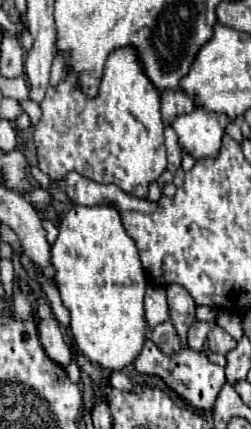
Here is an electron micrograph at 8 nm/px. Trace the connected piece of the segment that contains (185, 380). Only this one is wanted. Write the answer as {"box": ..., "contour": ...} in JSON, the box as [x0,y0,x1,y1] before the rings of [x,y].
{"box":[134,339,226,411],"contour":[[[146,339],[142,353],[138,355],[138,359],[134,361],[136,371],[140,373],[150,373],[150,375],[160,375],[168,387],[172,387],[190,407],[200,409],[200,411],[210,411],[210,407],[214,407],[214,399],[222,387],[222,383],[226,381],[224,377],[224,367],[212,363],[208,359],[206,351],[194,351],[194,349],[184,349],[178,355],[164,355],[158,347],[154,347],[154,343],[150,339]]]}

